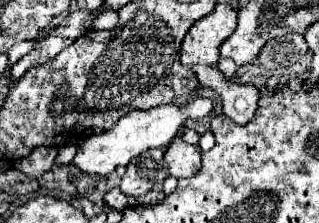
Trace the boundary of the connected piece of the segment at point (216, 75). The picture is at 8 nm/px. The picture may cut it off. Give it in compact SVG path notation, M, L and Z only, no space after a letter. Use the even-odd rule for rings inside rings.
M193 66L199 82L213 88L223 102L223 114L237 124L247 124L257 108L259 90L253 84L233 84L223 78L219 68L201 68Z

